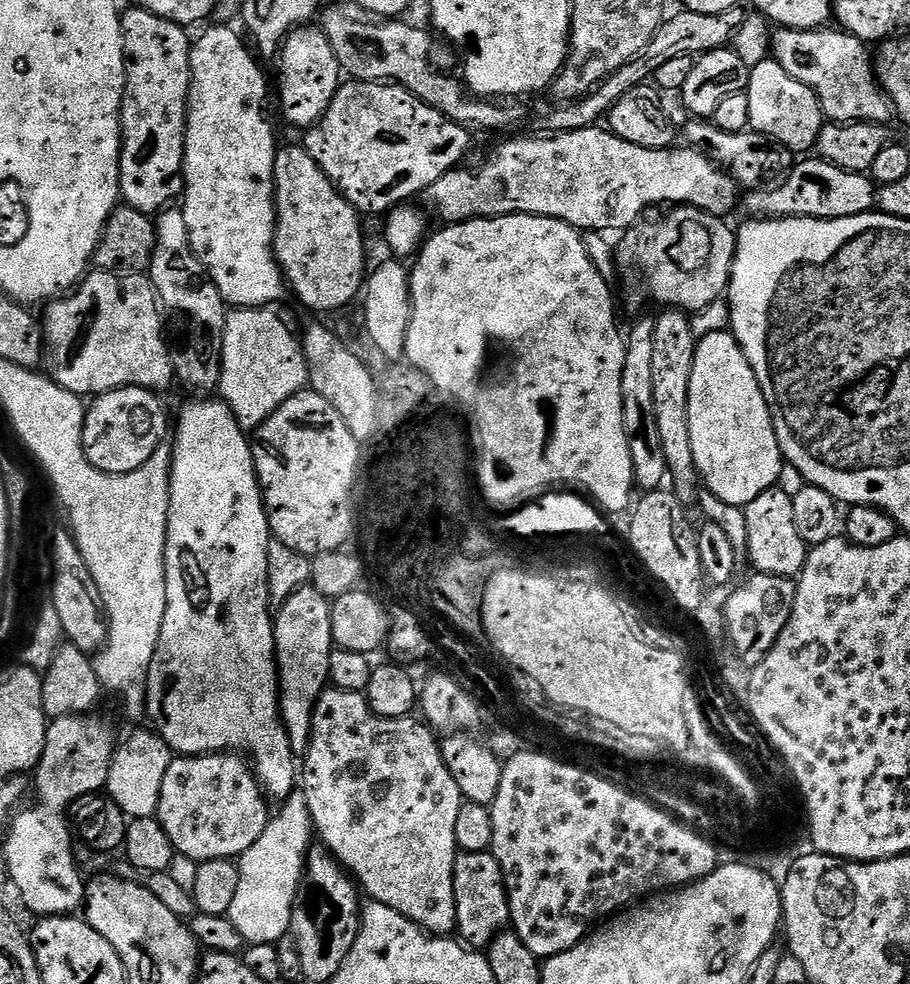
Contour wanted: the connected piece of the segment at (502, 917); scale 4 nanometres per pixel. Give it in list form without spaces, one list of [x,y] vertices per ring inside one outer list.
[[[491,851],[460,852],[457,855],[454,862],[454,902],[456,932],[469,949],[487,949],[497,934],[509,927],[508,895],[504,875]]]

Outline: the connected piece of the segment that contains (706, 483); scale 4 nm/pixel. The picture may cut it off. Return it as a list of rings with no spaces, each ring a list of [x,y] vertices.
[[[731,331],[708,332],[699,337],[694,354],[694,374],[690,374],[688,413],[690,446],[694,446],[696,471],[700,473],[703,487],[707,491],[722,498],[722,502],[743,508],[745,504],[754,502],[754,498],[758,498],[758,494],[767,488],[777,487],[779,480],[776,479],[779,478],[780,471],[786,468],[784,454],[780,450],[762,386],[758,386],[758,378]]]

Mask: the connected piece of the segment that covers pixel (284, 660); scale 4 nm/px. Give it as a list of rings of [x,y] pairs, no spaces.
[[[311,586],[299,588],[285,604],[279,605],[274,616],[272,629],[276,643],[280,717],[290,738],[292,752],[297,758],[307,753],[308,743],[312,737],[316,703],[330,684],[328,671],[330,654],[334,647],[330,630],[331,617],[332,605],[329,597],[323,596],[317,588]]]

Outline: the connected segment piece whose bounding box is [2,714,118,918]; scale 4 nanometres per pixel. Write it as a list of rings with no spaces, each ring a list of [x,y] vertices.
[[[81,714],[78,716],[63,716],[57,720],[51,721],[46,729],[46,742],[40,748],[40,758],[35,761],[34,773],[36,772],[36,800],[40,804],[36,804],[33,808],[21,807],[19,811],[13,815],[9,825],[8,834],[3,837],[2,844],[2,855],[6,858],[6,866],[8,867],[8,878],[11,887],[16,887],[20,891],[20,896],[24,899],[24,904],[32,912],[37,912],[37,917],[43,918],[45,916],[66,916],[75,913],[77,909],[83,905],[84,898],[86,895],[86,880],[81,875],[78,866],[75,864],[74,854],[72,853],[74,845],[74,832],[70,827],[70,816],[69,812],[73,804],[77,800],[81,800],[83,796],[90,796],[99,793],[101,789],[107,785],[108,775],[110,774],[110,766],[112,765],[112,754],[118,747],[118,736],[112,733],[112,728],[103,720],[100,716],[92,716],[96,714]]]

